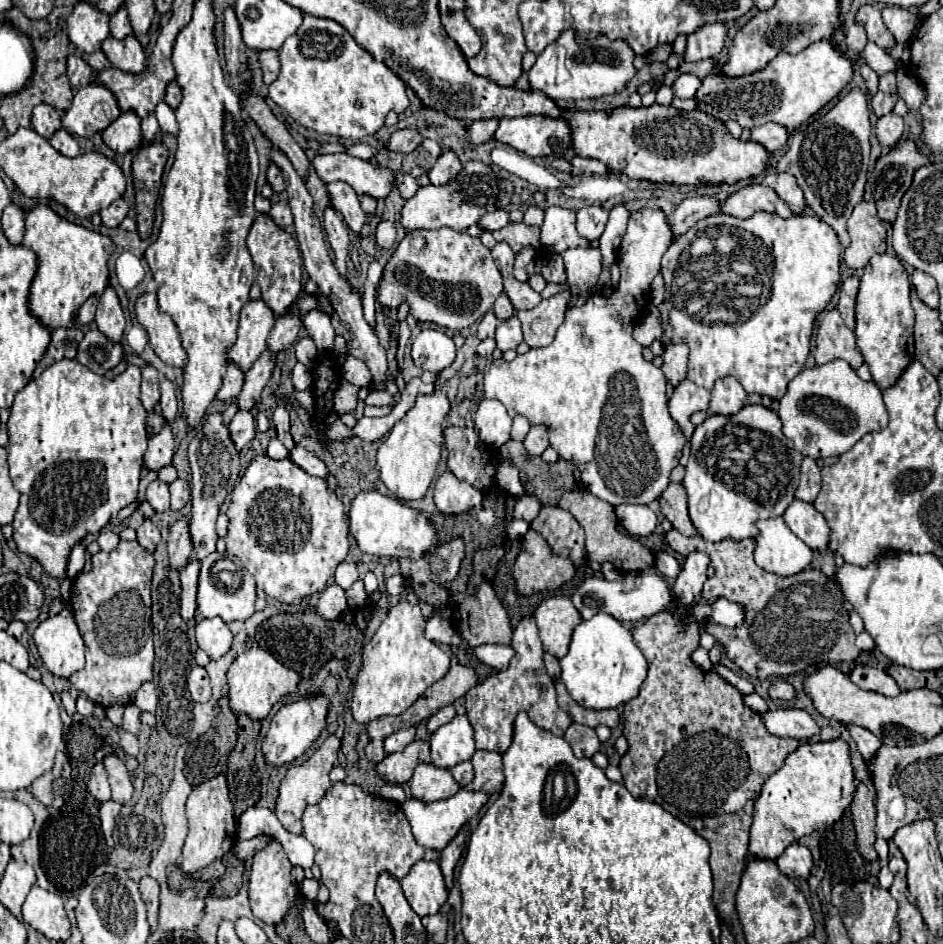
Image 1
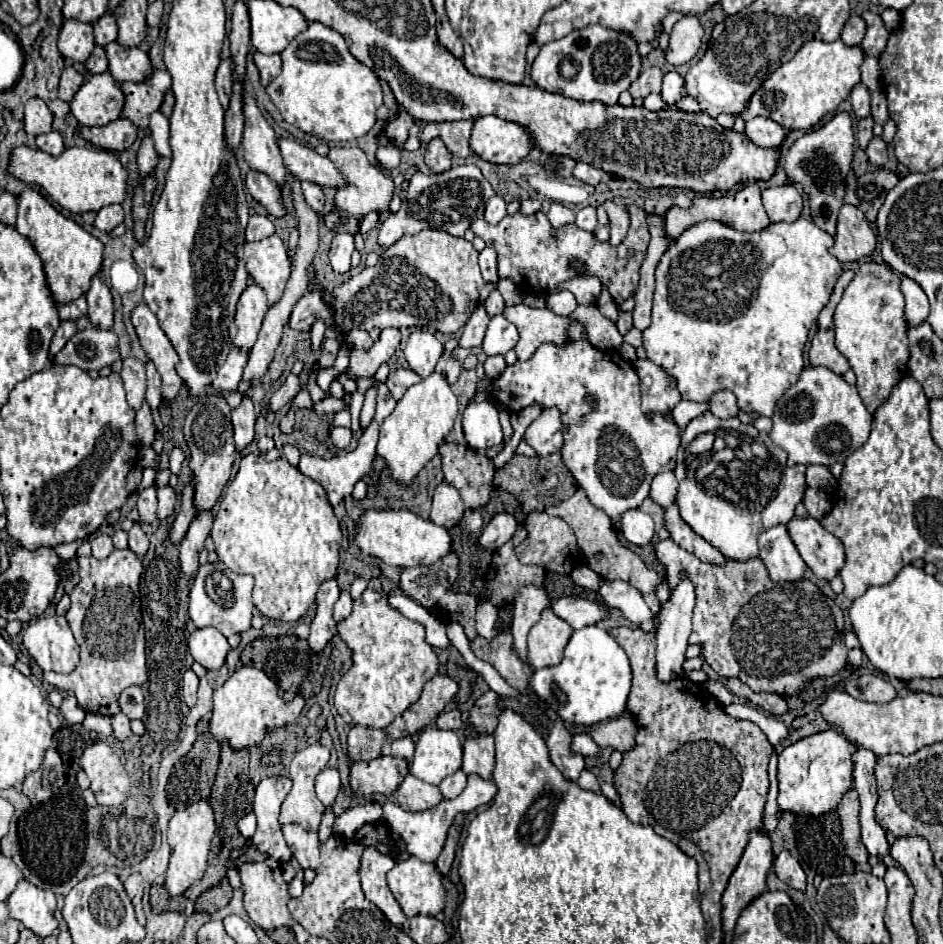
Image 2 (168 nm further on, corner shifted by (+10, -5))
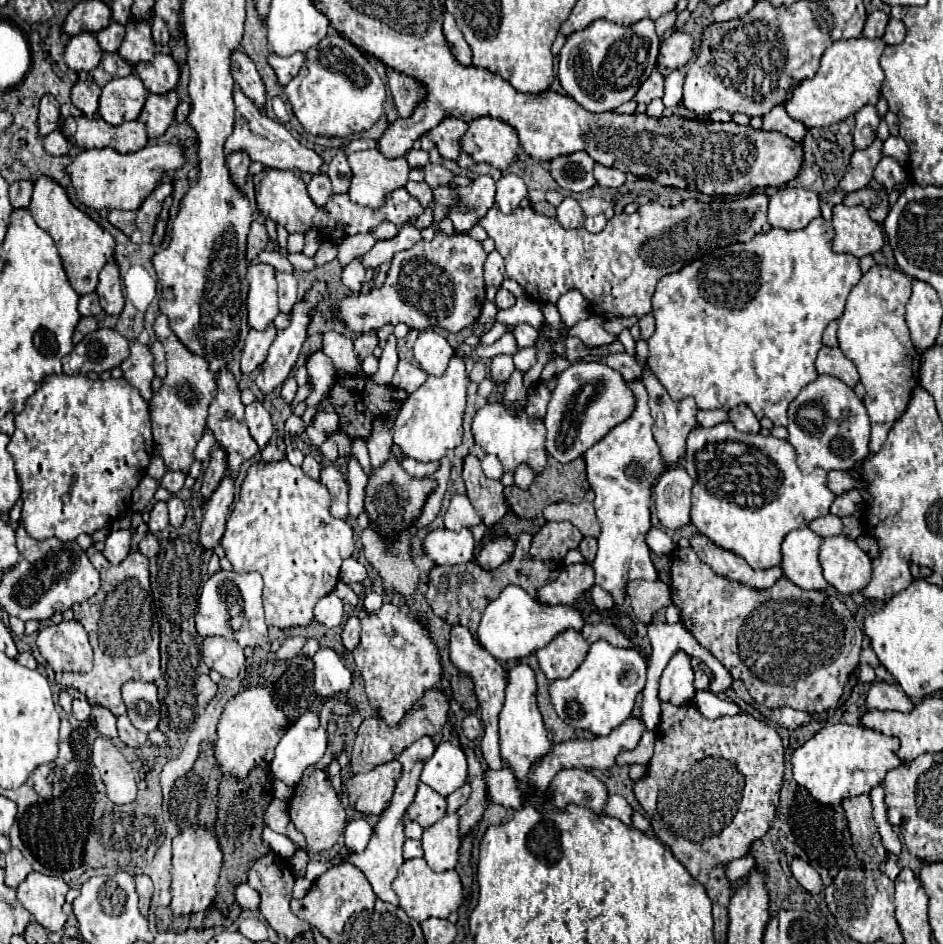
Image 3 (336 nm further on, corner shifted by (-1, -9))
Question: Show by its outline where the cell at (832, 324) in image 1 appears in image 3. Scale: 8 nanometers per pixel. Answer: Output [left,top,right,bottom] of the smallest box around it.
[816,346,860,388]

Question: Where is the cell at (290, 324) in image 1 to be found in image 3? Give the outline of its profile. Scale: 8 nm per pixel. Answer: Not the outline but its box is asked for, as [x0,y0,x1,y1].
[338,234,486,334]

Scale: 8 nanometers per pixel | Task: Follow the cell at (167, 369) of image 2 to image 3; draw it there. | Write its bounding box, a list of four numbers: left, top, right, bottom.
[150,316,216,474]

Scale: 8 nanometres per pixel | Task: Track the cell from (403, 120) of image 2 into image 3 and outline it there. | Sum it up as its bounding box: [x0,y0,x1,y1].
[386,66,426,118]

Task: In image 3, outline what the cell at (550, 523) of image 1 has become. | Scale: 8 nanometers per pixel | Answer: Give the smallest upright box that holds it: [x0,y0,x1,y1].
[532,522,582,562]

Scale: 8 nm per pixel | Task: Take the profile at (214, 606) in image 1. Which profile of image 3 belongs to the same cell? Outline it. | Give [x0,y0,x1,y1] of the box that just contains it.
[196,570,268,648]

